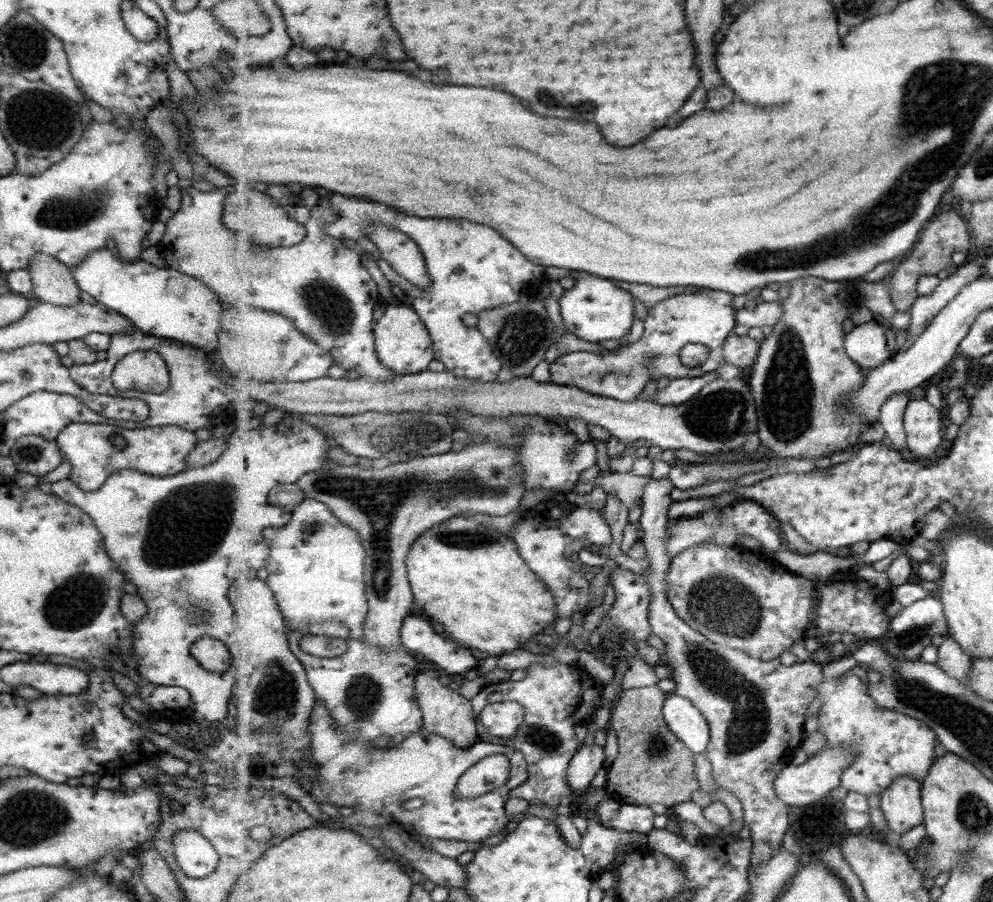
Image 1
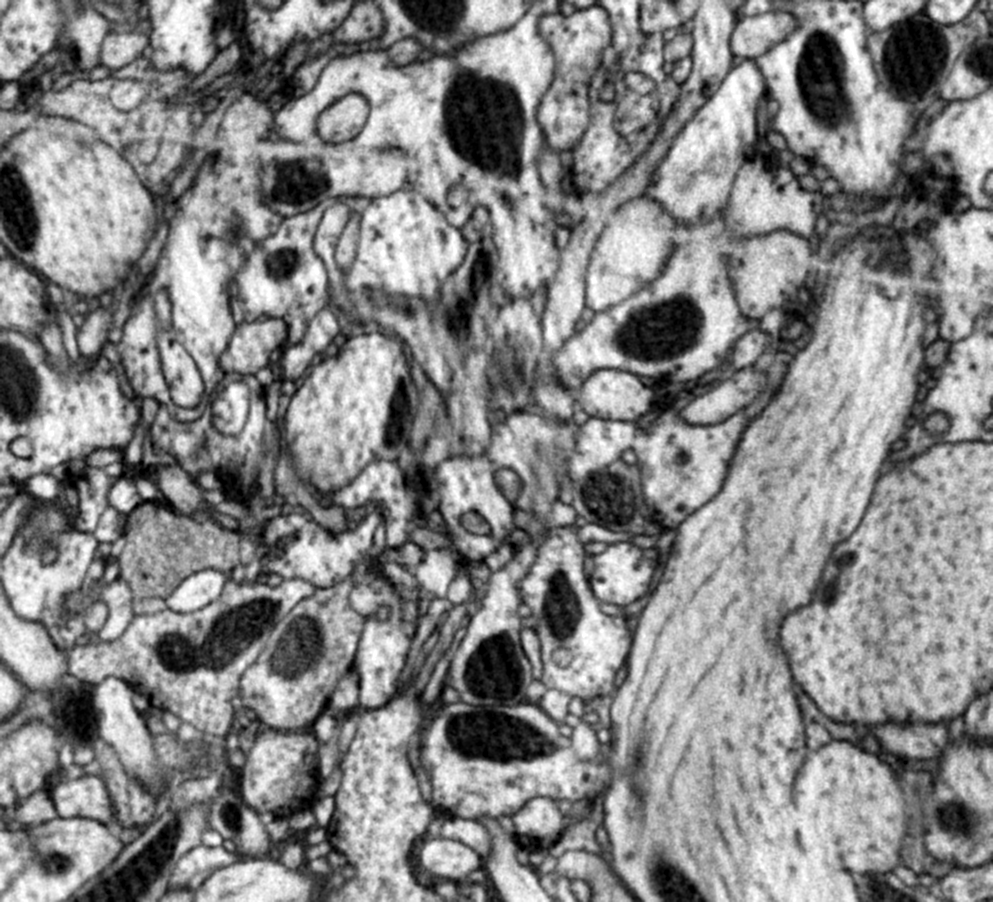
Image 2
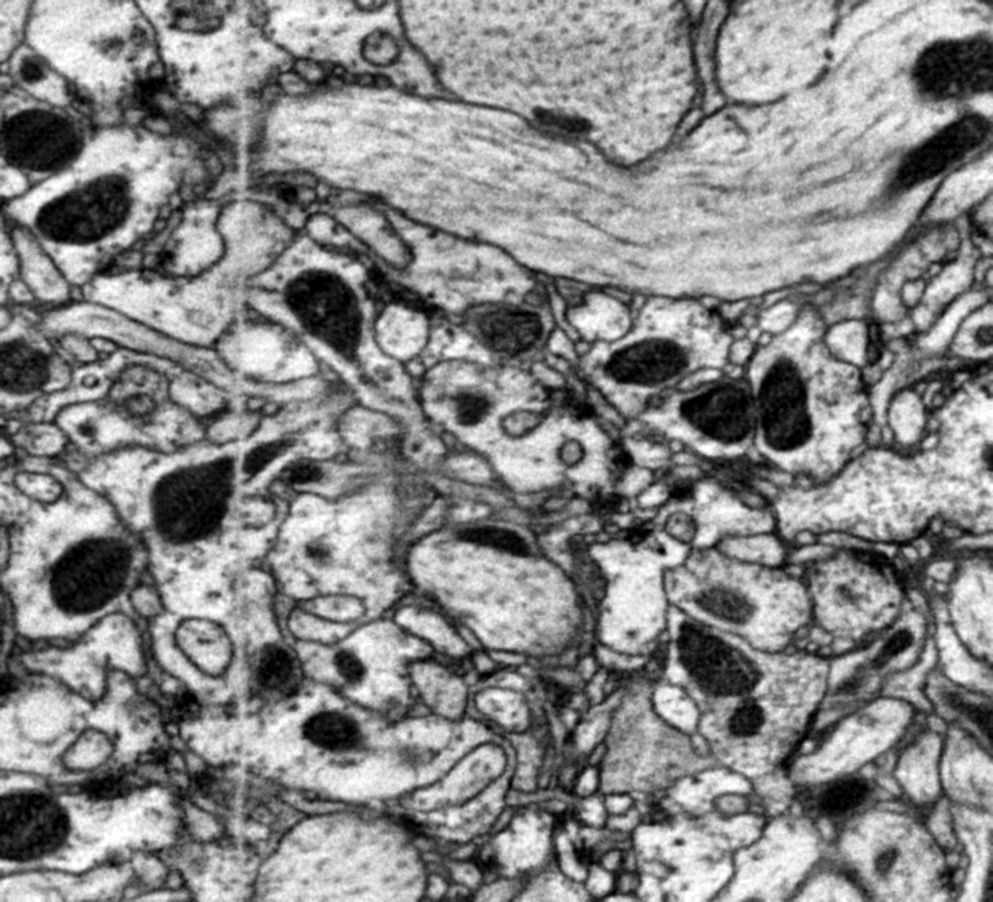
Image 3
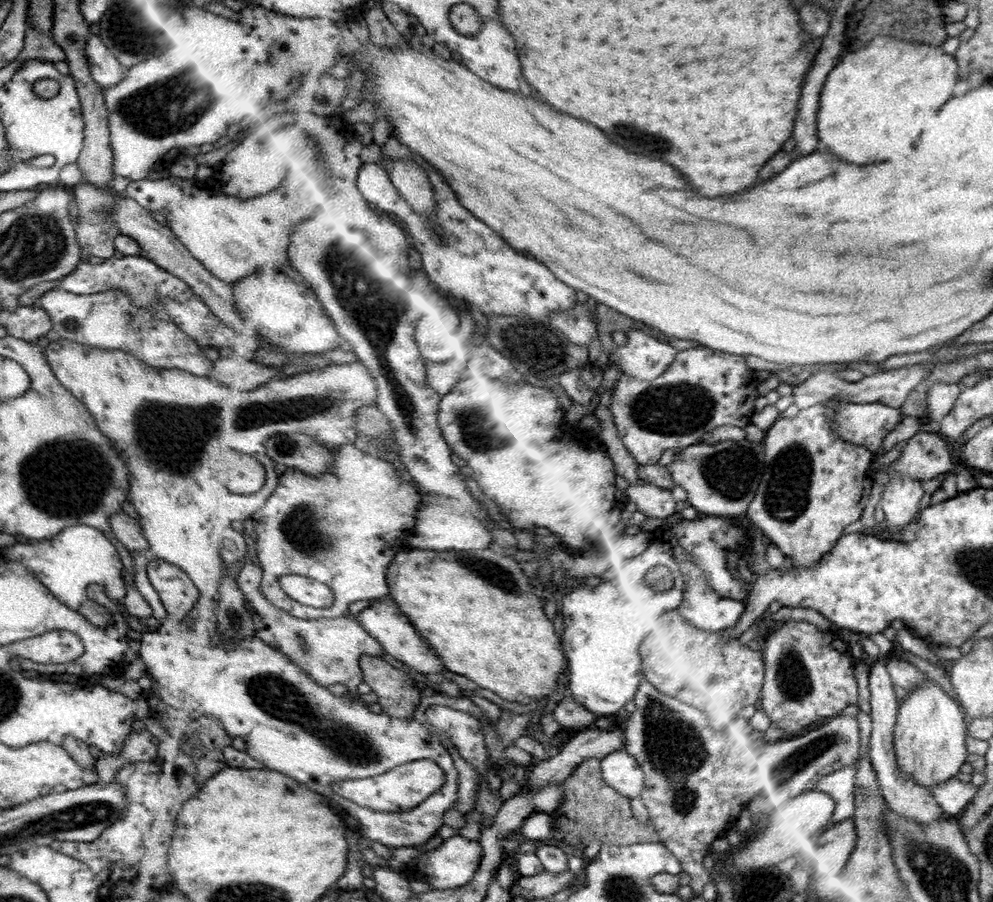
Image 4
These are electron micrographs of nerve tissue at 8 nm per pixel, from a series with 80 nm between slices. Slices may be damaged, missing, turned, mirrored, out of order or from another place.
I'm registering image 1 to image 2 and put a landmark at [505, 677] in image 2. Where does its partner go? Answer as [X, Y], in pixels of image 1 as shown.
[725, 403]

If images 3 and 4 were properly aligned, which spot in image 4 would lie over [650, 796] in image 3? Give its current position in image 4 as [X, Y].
[587, 858]

